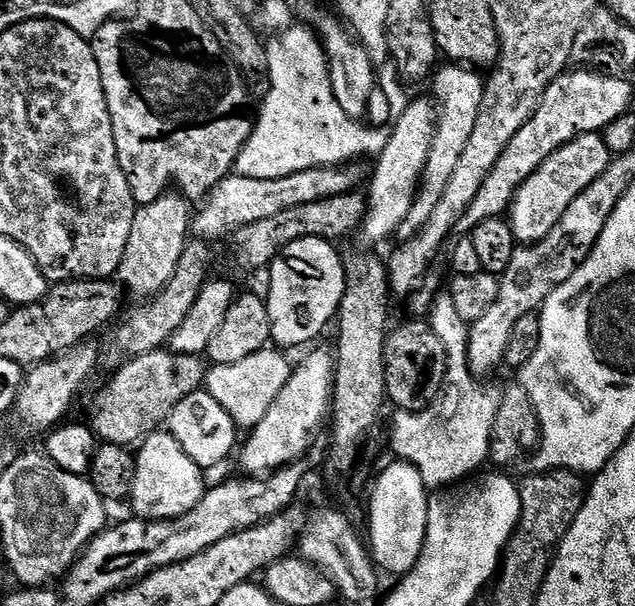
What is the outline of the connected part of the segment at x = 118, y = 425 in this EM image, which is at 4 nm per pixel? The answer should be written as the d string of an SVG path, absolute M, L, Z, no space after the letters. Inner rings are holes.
M156 349L125 361L113 374L102 395L98 394L92 404L92 420L90 427L94 434L105 443L116 444L125 448L130 444L141 443L149 434L159 431L174 412L176 406L188 395L201 389L205 381L206 370L202 368L203 359L199 355L188 356L175 354L163 349Z

